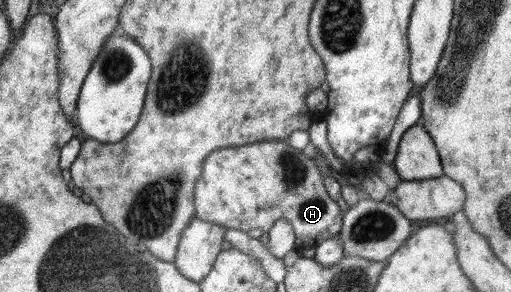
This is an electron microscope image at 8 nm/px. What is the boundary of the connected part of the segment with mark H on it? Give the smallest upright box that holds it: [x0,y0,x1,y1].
[194,140,344,248]

